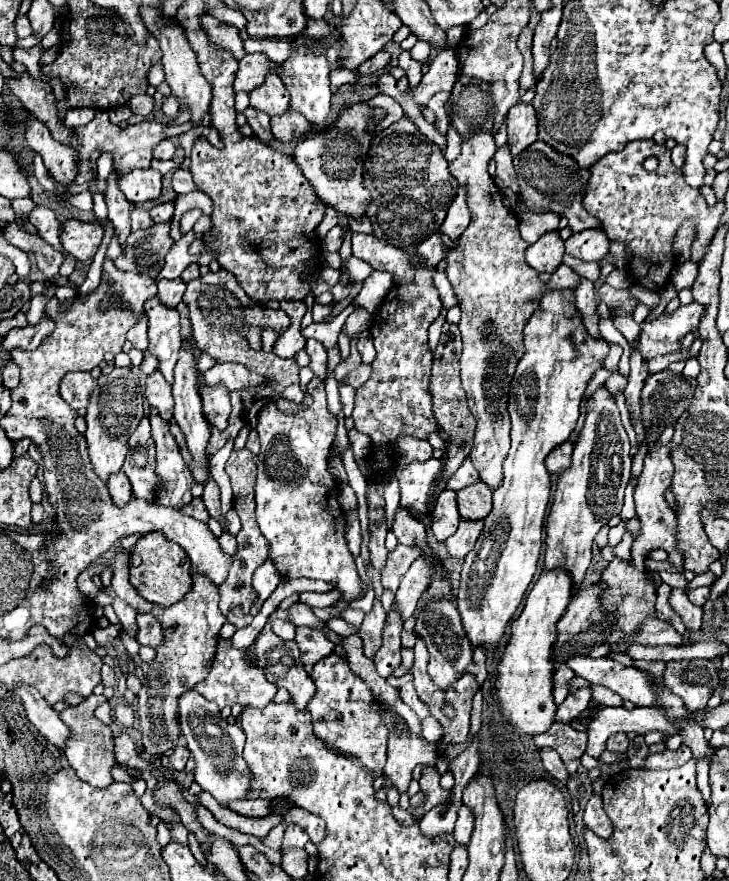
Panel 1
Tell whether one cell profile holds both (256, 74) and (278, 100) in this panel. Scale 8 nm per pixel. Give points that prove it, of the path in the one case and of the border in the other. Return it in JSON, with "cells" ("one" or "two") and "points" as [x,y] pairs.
{"cells":"two","points":[[249,93],[252,90],[259,88],[266,81],[267,74],[278,74]]}

